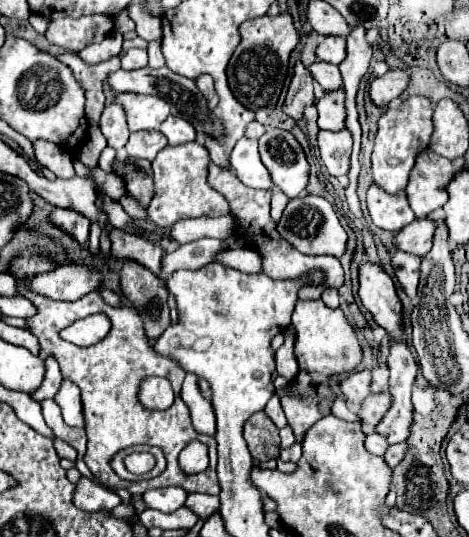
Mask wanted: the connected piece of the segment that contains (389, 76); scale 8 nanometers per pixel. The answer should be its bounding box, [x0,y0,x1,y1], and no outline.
[370,69,410,107]

